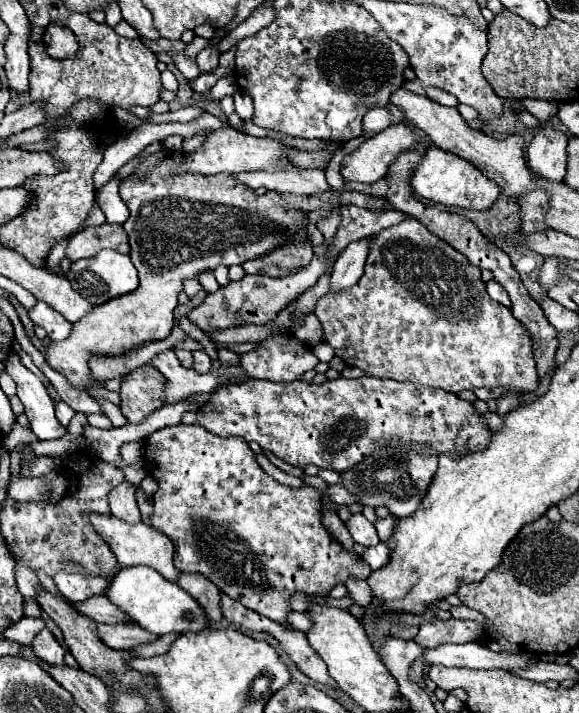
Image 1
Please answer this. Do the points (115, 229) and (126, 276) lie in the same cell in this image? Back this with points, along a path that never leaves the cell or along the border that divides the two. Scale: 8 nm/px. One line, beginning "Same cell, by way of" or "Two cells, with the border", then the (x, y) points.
Two cells, with the border (72, 263), (84, 258), (94, 257), (103, 249), (112, 249), (122, 254), (129, 254)

